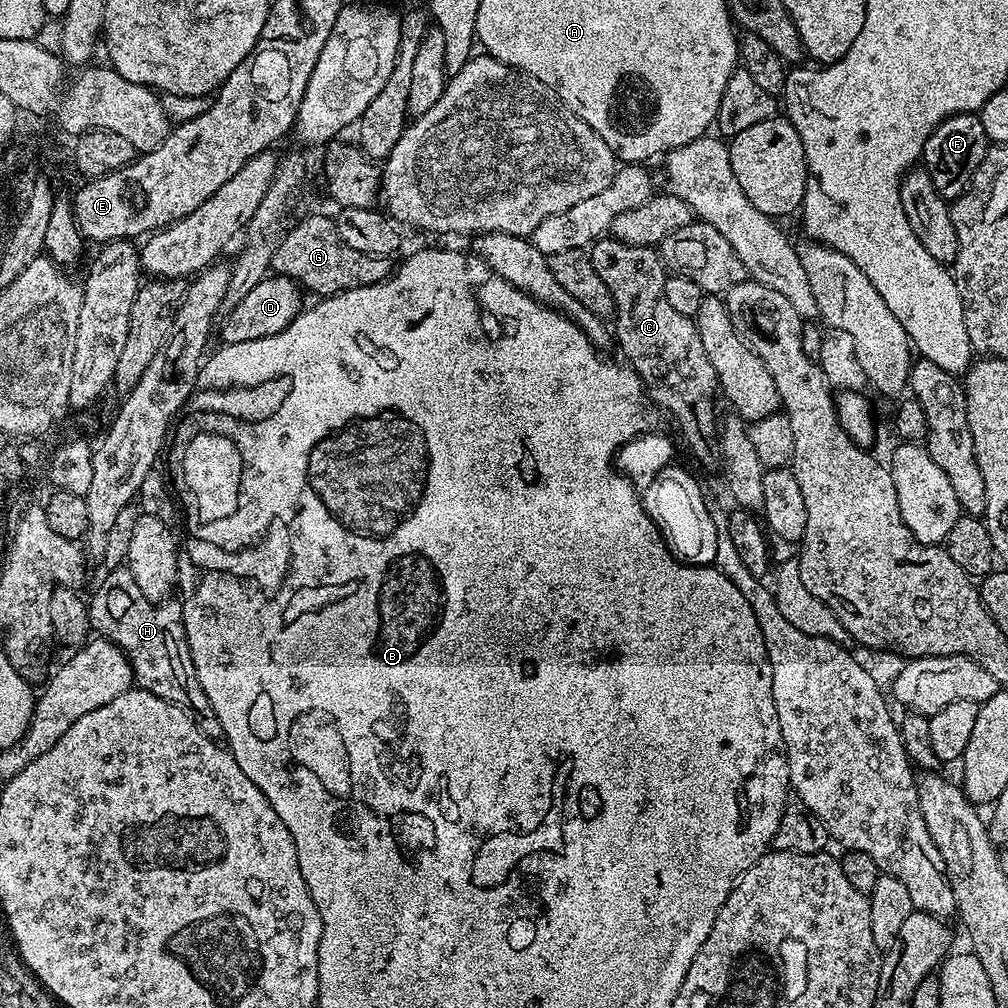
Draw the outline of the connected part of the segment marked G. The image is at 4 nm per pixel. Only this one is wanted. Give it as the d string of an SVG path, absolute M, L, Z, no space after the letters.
M308 216L300 221L294 228L289 227L284 233L282 242L278 250L274 250L271 271L277 276L287 276L301 289L317 292L317 297L336 296L339 292L354 290L362 286L374 286L382 282L387 276L391 276L394 271L394 264L387 256L371 256L362 254L362 250L354 250L351 246L346 246L342 238L338 238L335 219L329 216Z

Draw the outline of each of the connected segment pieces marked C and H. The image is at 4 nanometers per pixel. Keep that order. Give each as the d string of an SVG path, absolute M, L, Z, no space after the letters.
M601 238L591 245L590 255L594 270L613 295L614 340L624 351L623 359L640 375L649 401L676 419L693 454L700 460L711 456L713 459L718 448L718 385L714 366L706 358L695 319L678 314L666 298L666 269L659 251L615 238Z
M127 566L111 569L107 575L92 600L90 596L88 616L93 629L103 639L114 642L124 651L139 687L186 710L202 734L212 740L223 741L222 722L218 722L218 714L214 714L214 706L210 706L210 698L206 698L206 690L202 690L194 670L181 605L146 598L146 594L138 590L134 574L130 574Z

